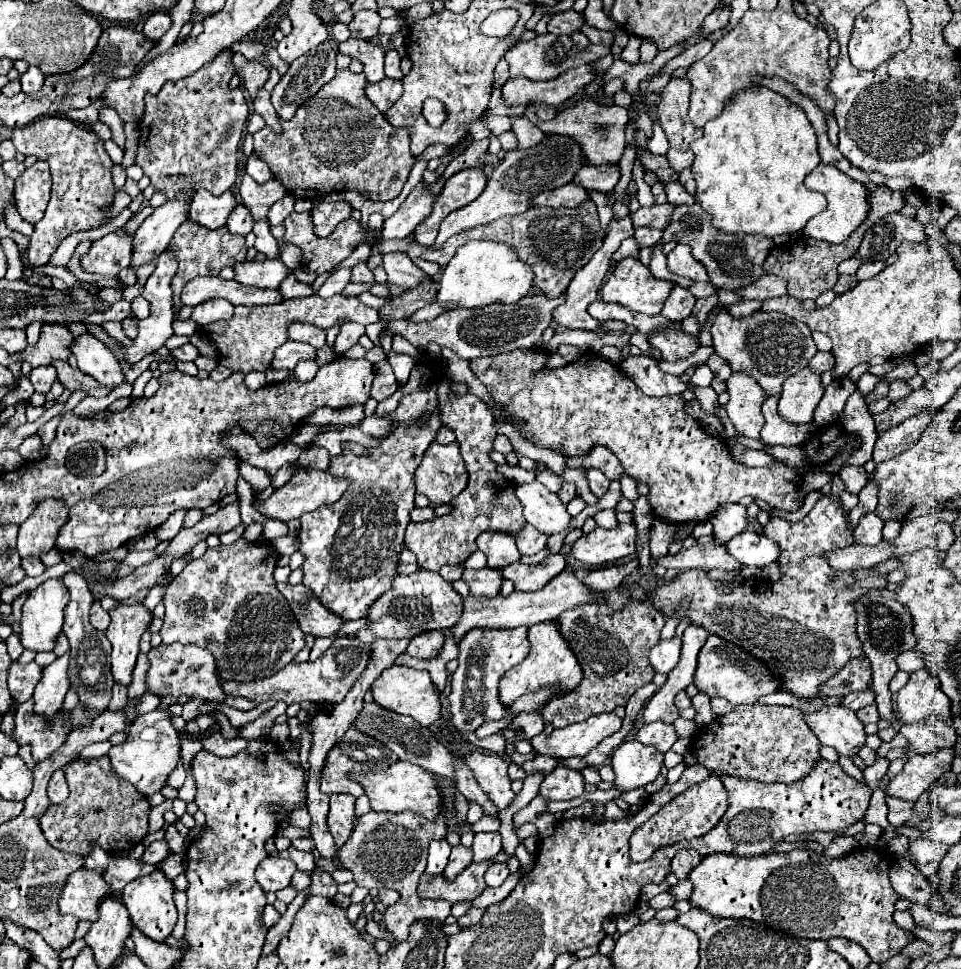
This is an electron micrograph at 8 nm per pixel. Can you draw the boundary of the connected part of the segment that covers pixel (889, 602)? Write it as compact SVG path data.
M870 589L856 601L854 607L856 607L856 615L858 615L858 639L862 641L862 649L872 663L872 685L870 687L876 693L878 713L880 713L880 719L892 721L894 719L892 693L888 689L888 683L894 677L894 673L898 671L894 657L900 651L908 651L916 645L914 637L912 637L912 617L910 617L908 609L904 609L904 605L894 601L892 591L888 591L888 589Z

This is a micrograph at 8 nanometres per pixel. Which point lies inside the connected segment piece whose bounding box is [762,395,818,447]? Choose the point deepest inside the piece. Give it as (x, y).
(775, 432)

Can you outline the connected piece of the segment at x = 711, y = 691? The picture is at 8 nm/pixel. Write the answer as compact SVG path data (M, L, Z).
M710 635L704 647L700 649L694 683L698 689L706 691L710 697L716 697L716 695L724 697L732 705L740 705L740 703L754 705L758 703L760 697L780 691L780 685L782 685L782 679L776 677L770 669L764 669L764 665L768 663L750 655L744 647L734 645L718 635Z

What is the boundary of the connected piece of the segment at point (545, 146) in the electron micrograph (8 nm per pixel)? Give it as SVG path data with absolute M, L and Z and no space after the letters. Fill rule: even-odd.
M550 135L550 137L544 137L544 141L532 149L508 151L502 163L492 171L482 195L476 201L468 203L468 207L456 209L448 217L444 217L444 221L440 223L438 237L434 245L430 245L428 249L440 249L452 235L474 229L476 225L486 225L506 215L524 213L530 207L530 197L570 183L572 177L576 175L576 169L580 167L582 167L580 145L568 135Z

